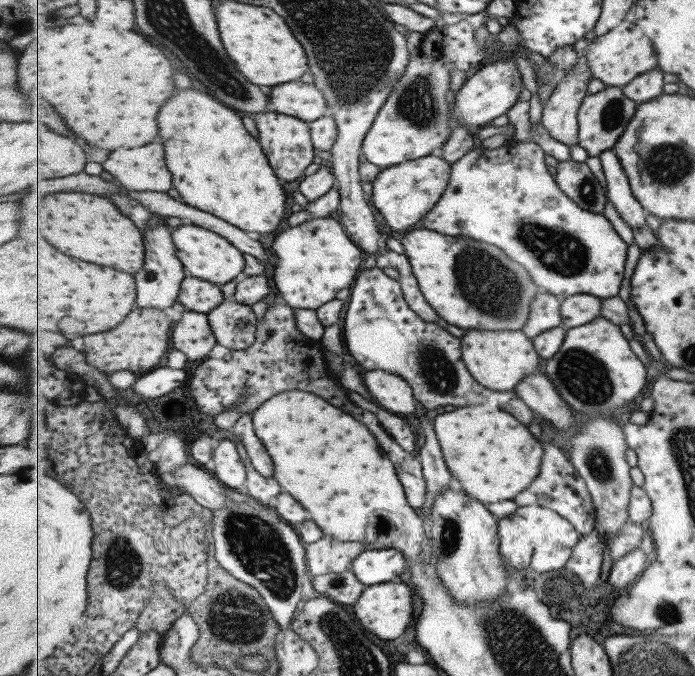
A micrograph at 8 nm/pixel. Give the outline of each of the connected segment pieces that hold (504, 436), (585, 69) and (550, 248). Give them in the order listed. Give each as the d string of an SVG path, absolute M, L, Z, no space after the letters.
M467 405L447 414L438 414L434 418L434 426L453 478L461 480L464 490L485 504L514 500L539 476L544 455L543 442L537 440L514 414L504 410L489 410L487 406Z
M588 47L580 52L576 67L566 74L563 81L557 84L547 104L544 104L541 123L553 139L559 140L567 146L579 146L579 110L582 109L585 98L589 95L589 88L595 83L594 74L588 63L586 55Z
M511 138L501 148L474 148L461 160L452 164L451 178L442 199L430 210L421 227L439 231L452 237L467 237L487 244L495 244L517 260L531 275L537 286L551 294L570 297L592 294L611 298L619 294L625 278L627 241L603 213L580 207L558 185L554 171L543 159L545 152L535 141L519 142Z

